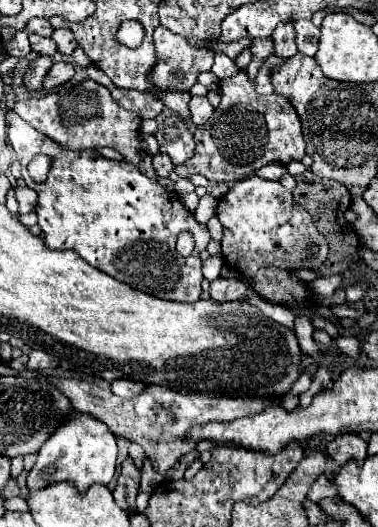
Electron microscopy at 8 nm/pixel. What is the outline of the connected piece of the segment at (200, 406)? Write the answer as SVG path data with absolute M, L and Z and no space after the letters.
M50 377L58 389L62 389L62 393L66 393L70 397L70 403L76 411L80 413L88 413L94 415L96 419L100 419L102 423L106 423L110 427L112 433L126 437L132 443L138 443L152 469L160 475L166 475L166 471L186 453L190 453L196 443L186 441L186 431L196 425L196 423L208 423L208 421L230 421L236 417L244 417L250 413L258 413L264 407L264 401L238 401L238 399L202 399L198 395L180 395L174 393L172 389L162 389L158 385L150 385L146 387L140 395L132 397L132 399L122 399L118 395L114 395L112 391L100 389L96 383L90 381L76 381L76 379L58 379L58 377Z

